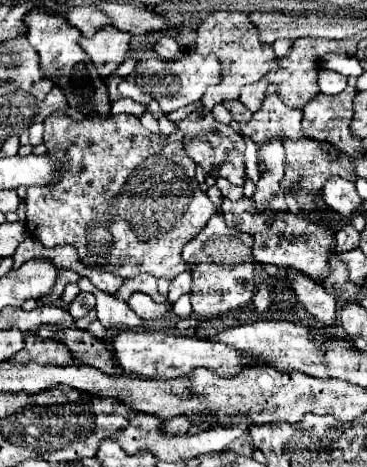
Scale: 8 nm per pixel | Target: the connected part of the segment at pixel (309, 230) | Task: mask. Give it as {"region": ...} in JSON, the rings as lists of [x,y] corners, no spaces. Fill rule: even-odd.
{"region":[[[238,199],[238,201],[224,201],[224,217],[226,225],[250,233],[254,237],[254,261],[256,263],[272,263],[280,267],[294,267],[314,279],[326,277],[330,273],[328,267],[328,253],[334,247],[334,235],[330,233],[328,225],[316,223],[302,215],[292,213],[258,213],[254,209],[252,199]]]}

